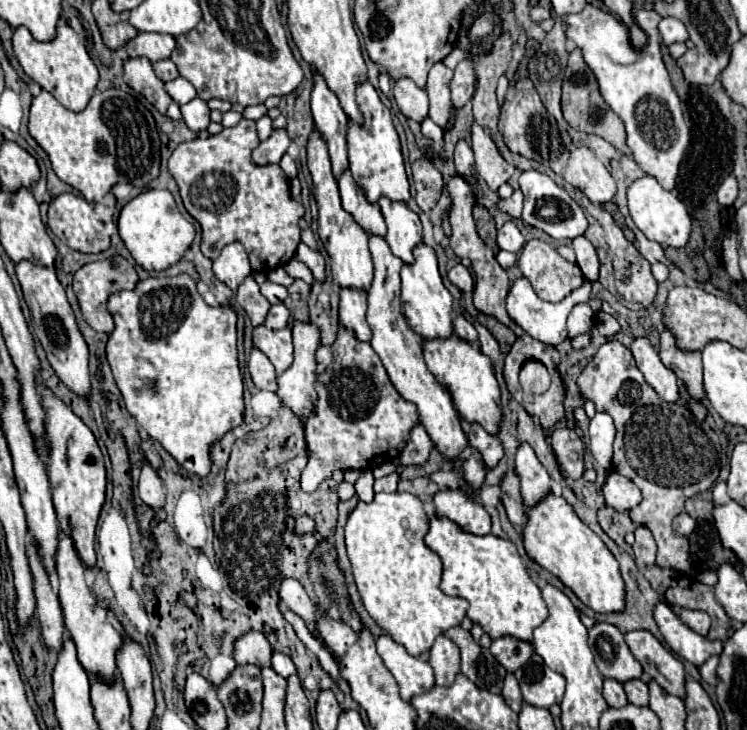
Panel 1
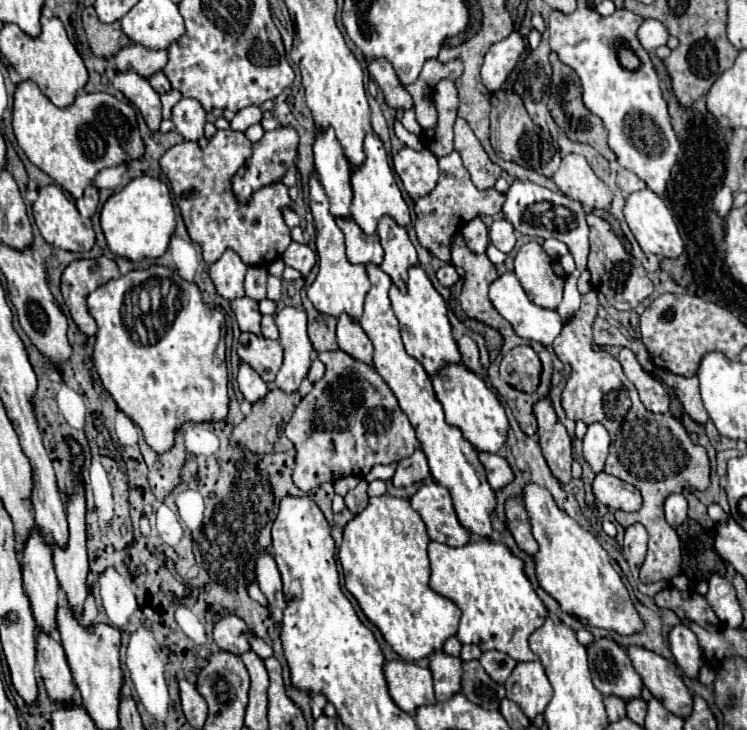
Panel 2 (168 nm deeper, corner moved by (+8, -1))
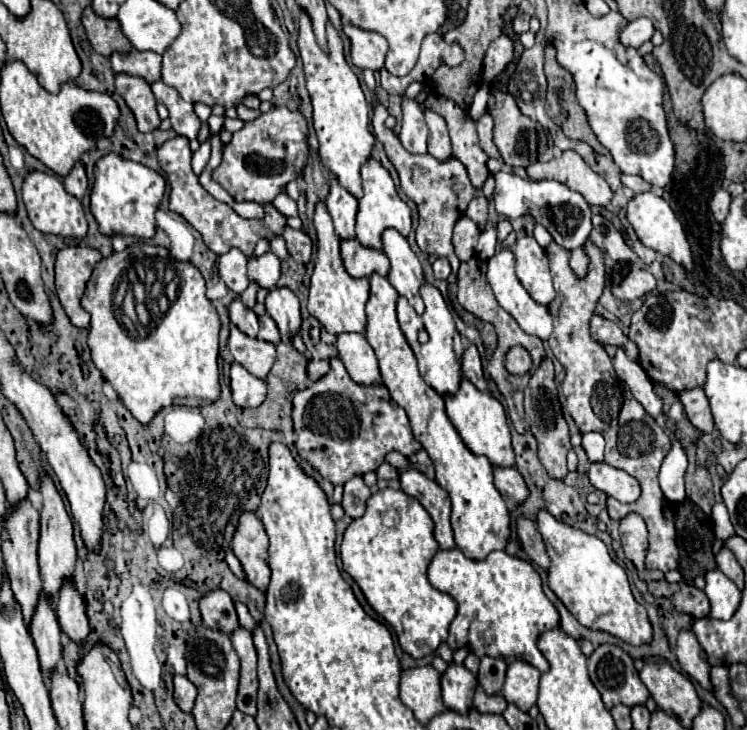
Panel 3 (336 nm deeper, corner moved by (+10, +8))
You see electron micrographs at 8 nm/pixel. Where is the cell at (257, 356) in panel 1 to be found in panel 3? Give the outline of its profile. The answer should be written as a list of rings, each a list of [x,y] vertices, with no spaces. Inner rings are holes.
[[[236,362],[232,364],[230,370],[230,388],[232,388],[232,400],[238,408],[256,408],[266,398],[266,382],[252,376]]]

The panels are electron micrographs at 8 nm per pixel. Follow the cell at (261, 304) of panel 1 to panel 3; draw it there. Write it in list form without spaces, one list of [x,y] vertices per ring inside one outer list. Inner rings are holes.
[[[234,300],[230,304],[230,320],[234,326],[238,326],[238,330],[242,330],[246,336],[256,338],[258,334],[258,318],[252,310],[248,310],[240,300]]]

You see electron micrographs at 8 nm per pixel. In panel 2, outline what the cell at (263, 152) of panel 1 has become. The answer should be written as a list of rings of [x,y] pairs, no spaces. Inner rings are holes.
[[[278,127],[274,131],[266,131],[264,137],[258,143],[254,143],[252,157],[238,169],[238,175],[234,175],[234,195],[238,195],[238,199],[250,199],[250,191],[256,191],[266,183],[280,181],[286,169],[296,159],[296,147],[298,147],[298,133],[292,127]]]

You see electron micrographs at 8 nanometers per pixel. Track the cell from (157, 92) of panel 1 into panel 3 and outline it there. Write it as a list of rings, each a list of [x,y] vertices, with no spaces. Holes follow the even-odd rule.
[[[118,74],[116,92],[124,98],[128,108],[132,110],[140,132],[152,132],[160,126],[160,118],[156,112],[156,98],[150,90],[150,84],[144,82],[144,78]]]

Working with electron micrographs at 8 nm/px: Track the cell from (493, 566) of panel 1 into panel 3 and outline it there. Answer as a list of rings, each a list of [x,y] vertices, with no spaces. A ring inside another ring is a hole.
[[[458,548],[438,550],[428,568],[428,578],[436,590],[450,594],[458,604],[458,614],[450,624],[450,636],[446,640],[446,644],[452,650],[468,648],[478,658],[490,656],[490,658],[504,658],[506,662],[524,660],[534,668],[538,668],[540,672],[548,672],[548,662],[538,650],[536,642],[542,632],[548,632],[560,626],[560,614],[542,592],[540,574],[528,562],[522,562],[516,556],[508,556],[506,552],[492,552],[488,558],[478,562],[478,560],[468,560]]]

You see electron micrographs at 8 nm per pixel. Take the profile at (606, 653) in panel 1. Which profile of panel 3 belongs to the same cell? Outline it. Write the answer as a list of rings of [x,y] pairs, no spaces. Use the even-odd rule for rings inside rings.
[[[612,644],[598,646],[592,652],[592,656],[588,658],[588,674],[590,674],[592,684],[600,692],[602,702],[604,702],[604,706],[608,710],[614,708],[616,704],[624,704],[628,708],[642,706],[642,704],[646,704],[646,700],[650,696],[648,688],[642,684],[642,680],[638,676],[638,670],[634,666],[634,660],[622,648],[618,648],[618,646],[612,646]]]

